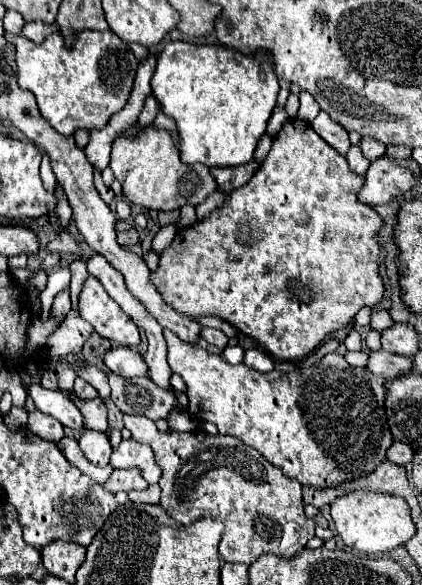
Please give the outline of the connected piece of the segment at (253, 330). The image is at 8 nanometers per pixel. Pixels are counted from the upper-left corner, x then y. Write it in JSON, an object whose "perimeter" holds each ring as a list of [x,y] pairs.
{"perimeter":[[[287,119],[281,127],[281,131],[275,135],[273,139],[273,147],[267,153],[265,161],[261,163],[261,167],[257,169],[257,173],[249,179],[249,183],[245,183],[243,187],[231,191],[229,195],[225,195],[225,201],[221,207],[217,207],[209,217],[197,221],[195,225],[181,229],[173,243],[163,251],[161,259],[159,259],[159,269],[151,275],[153,285],[157,287],[157,291],[161,293],[163,301],[173,307],[179,313],[185,313],[187,317],[195,319],[201,315],[217,315],[223,321],[231,323],[233,327],[237,327],[241,333],[253,337],[257,343],[261,343],[265,347],[265,351],[269,355],[273,355],[275,359],[281,361],[297,361],[307,357],[309,353],[313,353],[319,343],[325,339],[325,335],[347,327],[355,313],[361,307],[375,307],[381,303],[383,299],[383,285],[381,285],[381,277],[379,277],[379,255],[381,255],[381,247],[377,243],[377,231],[381,227],[381,217],[373,211],[373,207],[363,205],[357,199],[357,191],[363,185],[363,177],[355,175],[345,157],[339,155],[331,145],[327,145],[307,121],[301,119]]]}

